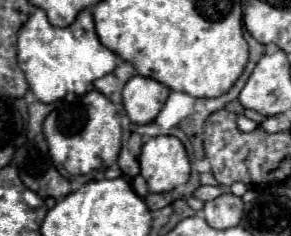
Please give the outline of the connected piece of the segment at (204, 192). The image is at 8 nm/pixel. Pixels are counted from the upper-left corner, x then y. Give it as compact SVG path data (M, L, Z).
M200 186L200 188L194 192L194 198L202 200L202 202L208 202L208 200L218 198L222 192L224 192L222 186Z

